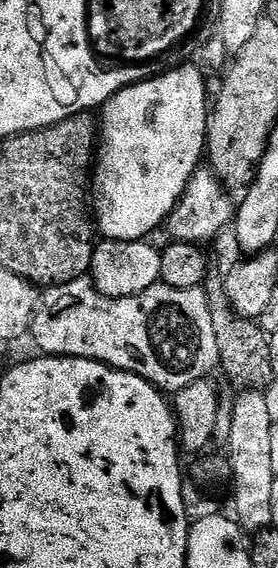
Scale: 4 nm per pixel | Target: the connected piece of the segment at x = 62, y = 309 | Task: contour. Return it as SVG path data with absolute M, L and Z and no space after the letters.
M89 277L48 288L40 296L37 313L33 316L32 339L42 356L62 355L99 361L106 367L143 377L162 393L176 393L195 381L212 376L212 371L218 370L221 361L215 325L211 325L209 298L204 290L171 289L160 281L143 293L122 299L112 299L99 293Z

